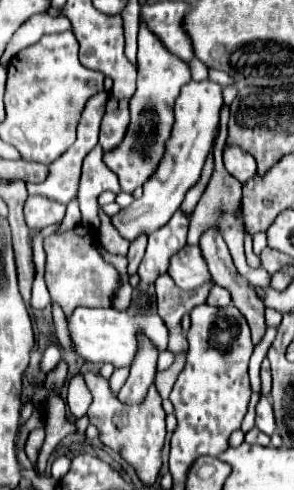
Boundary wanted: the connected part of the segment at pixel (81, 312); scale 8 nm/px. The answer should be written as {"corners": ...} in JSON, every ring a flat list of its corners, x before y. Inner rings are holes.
{"corners":[[76,307,70,317,66,317,70,341,74,347,74,353,80,355,86,361,92,363,112,363,114,367,130,365,136,355,136,331,144,331,158,347,158,351,164,351,168,347,168,327,162,317,156,313,128,313,128,311,116,311,116,309,88,309,88,307]]}

